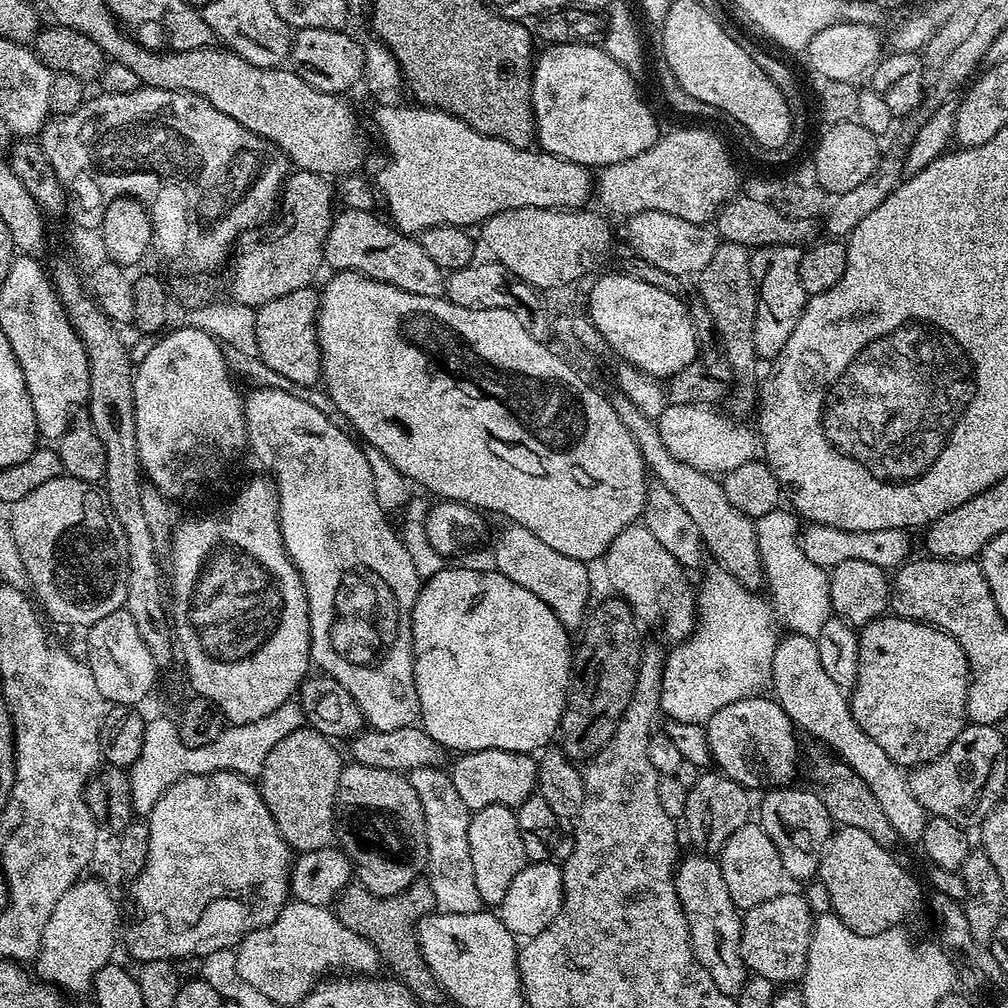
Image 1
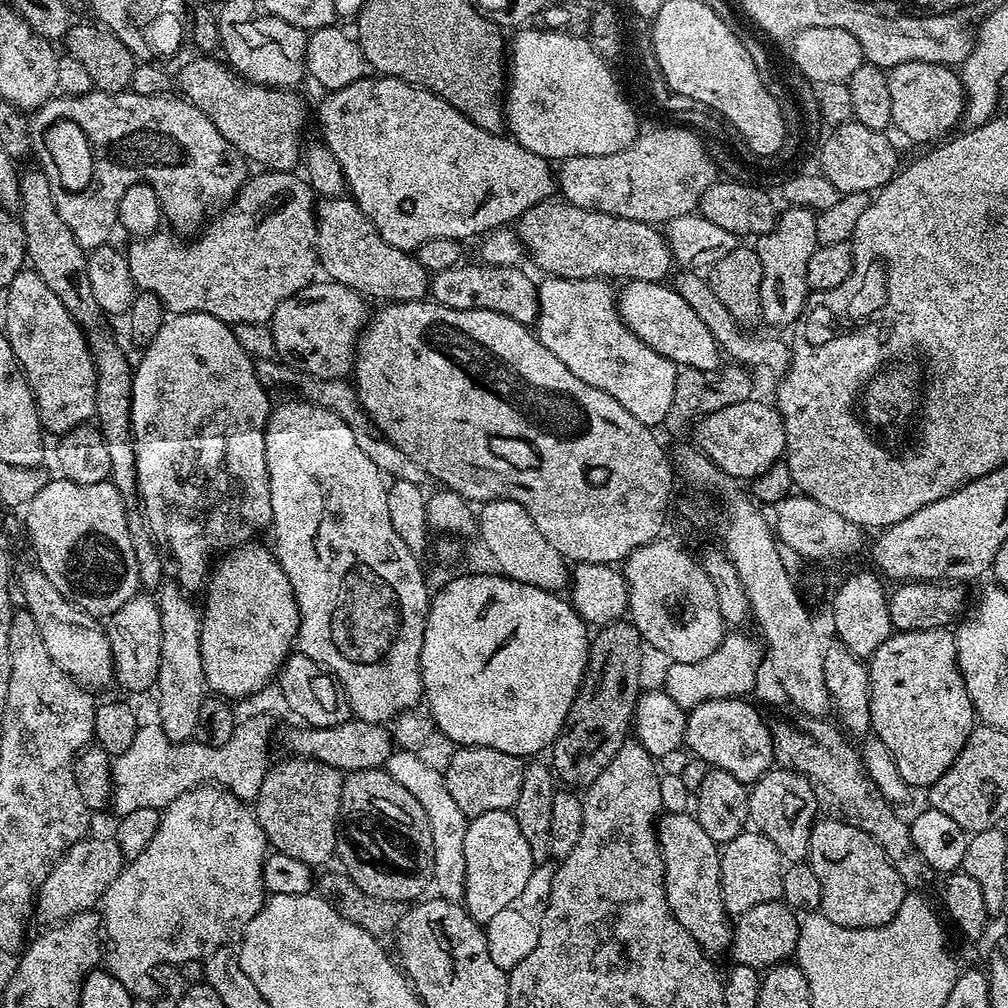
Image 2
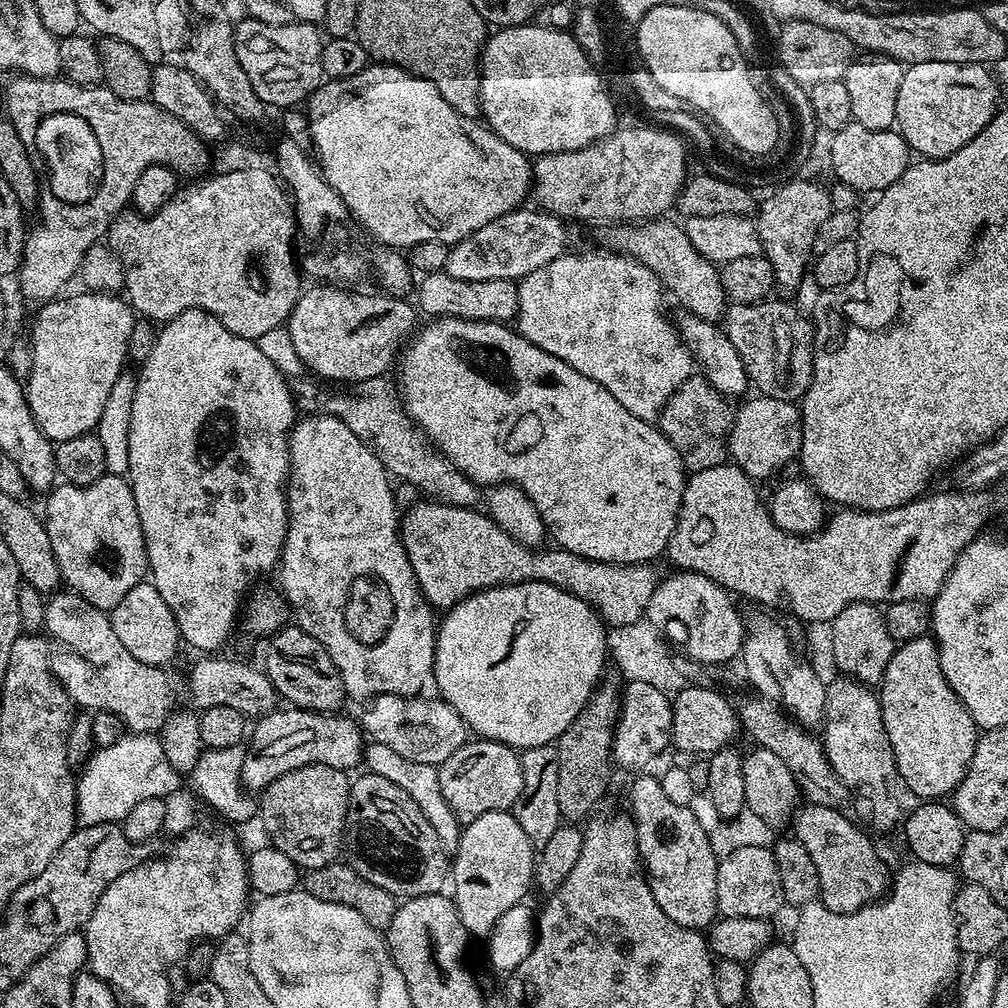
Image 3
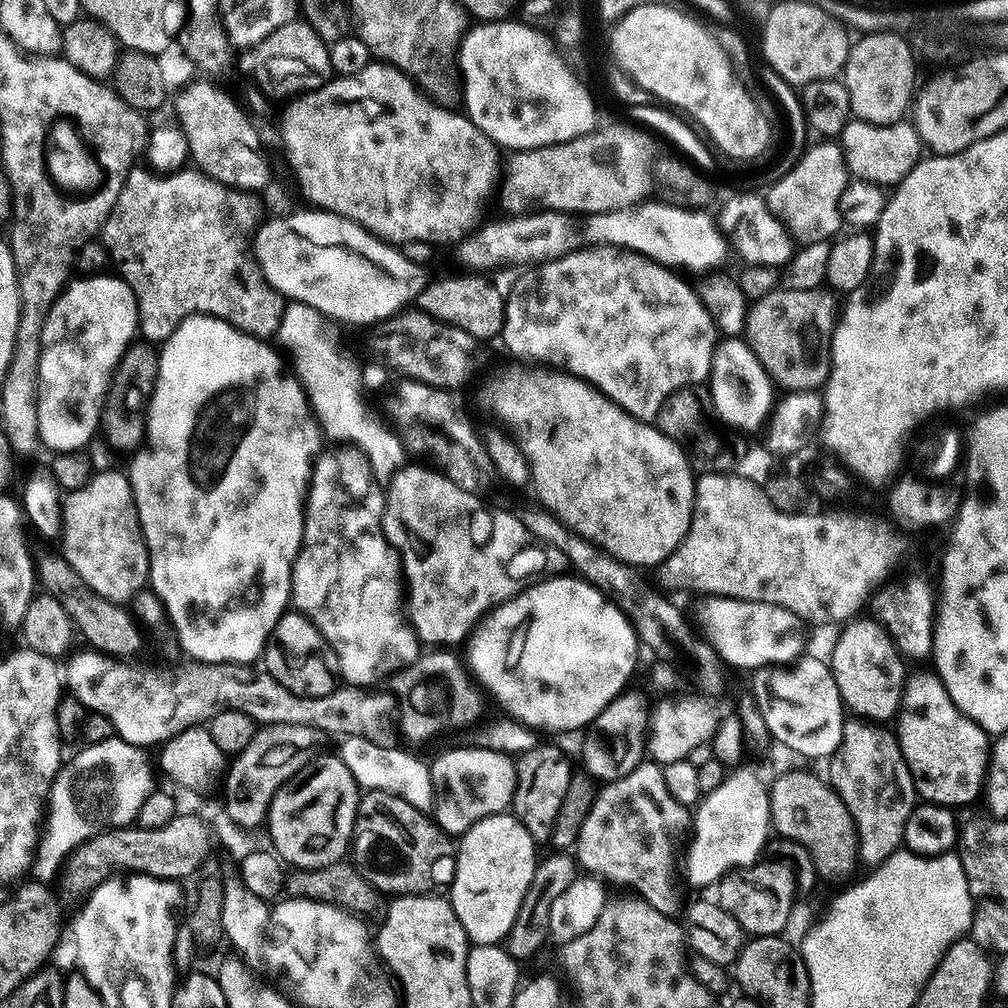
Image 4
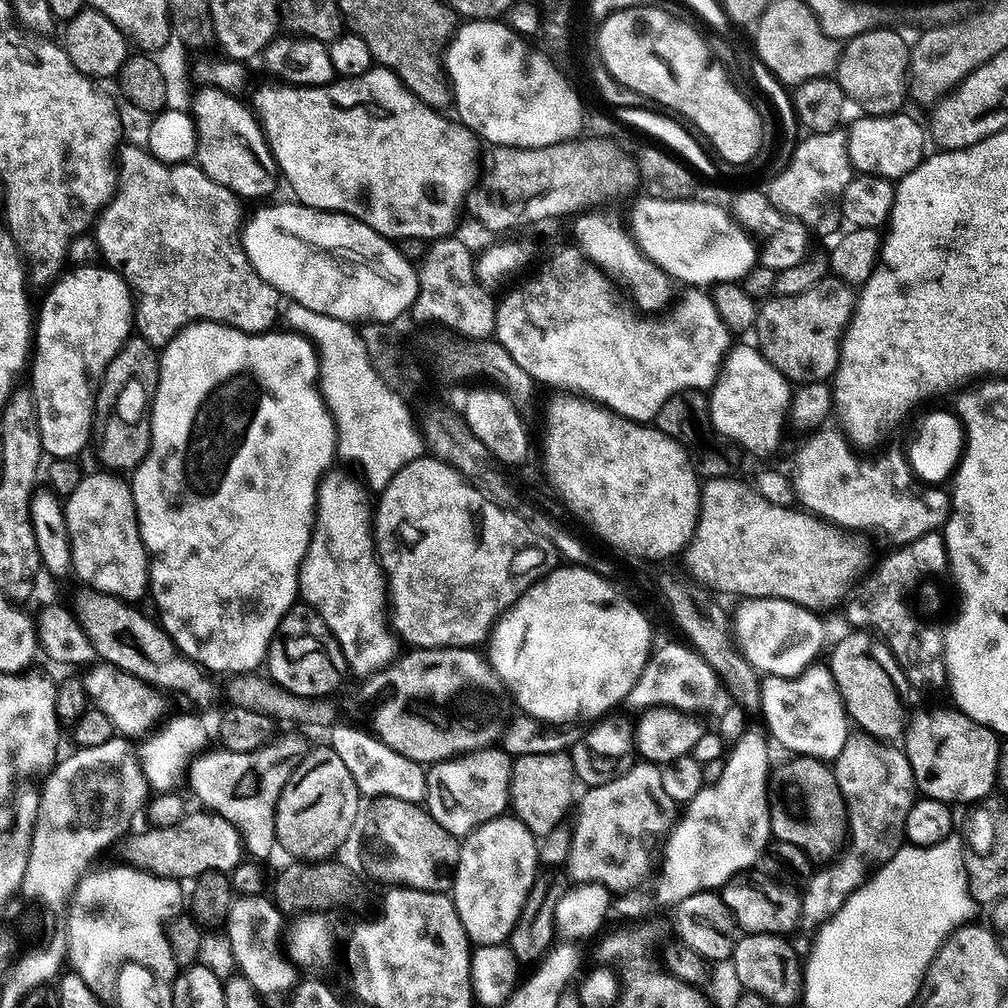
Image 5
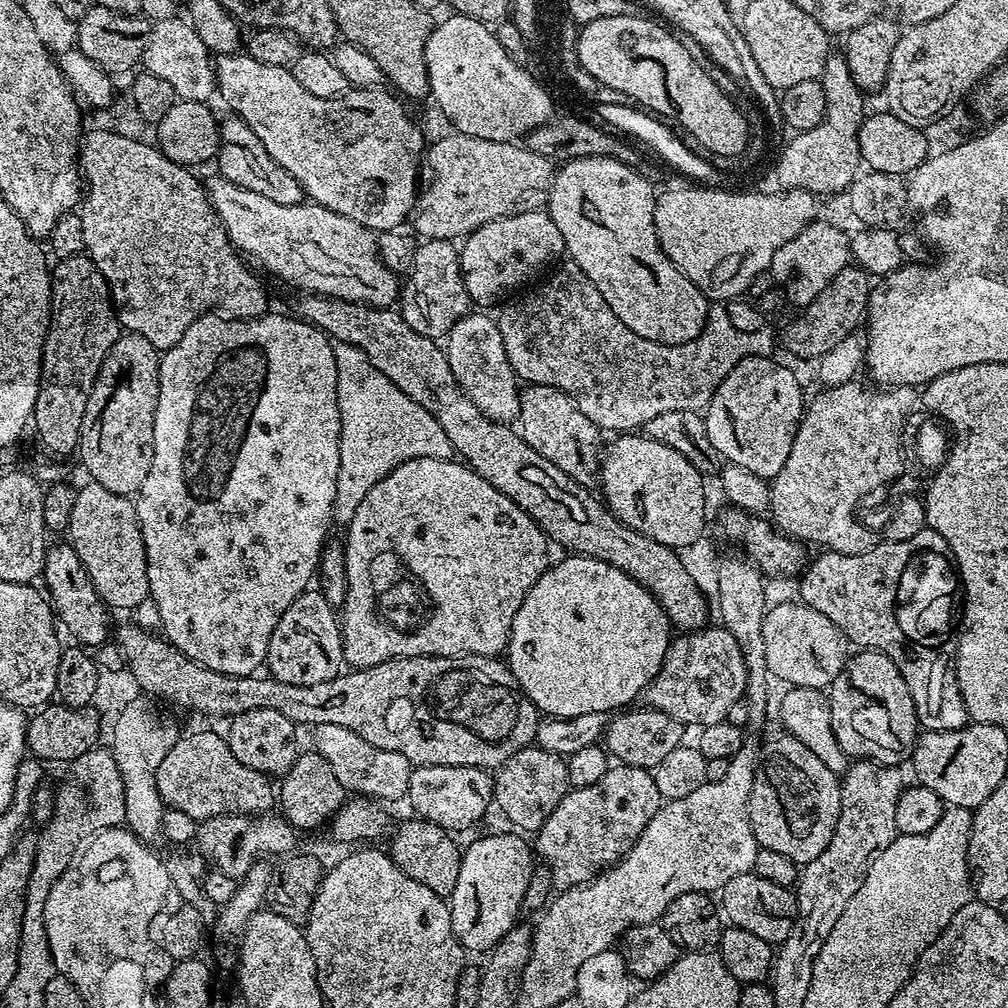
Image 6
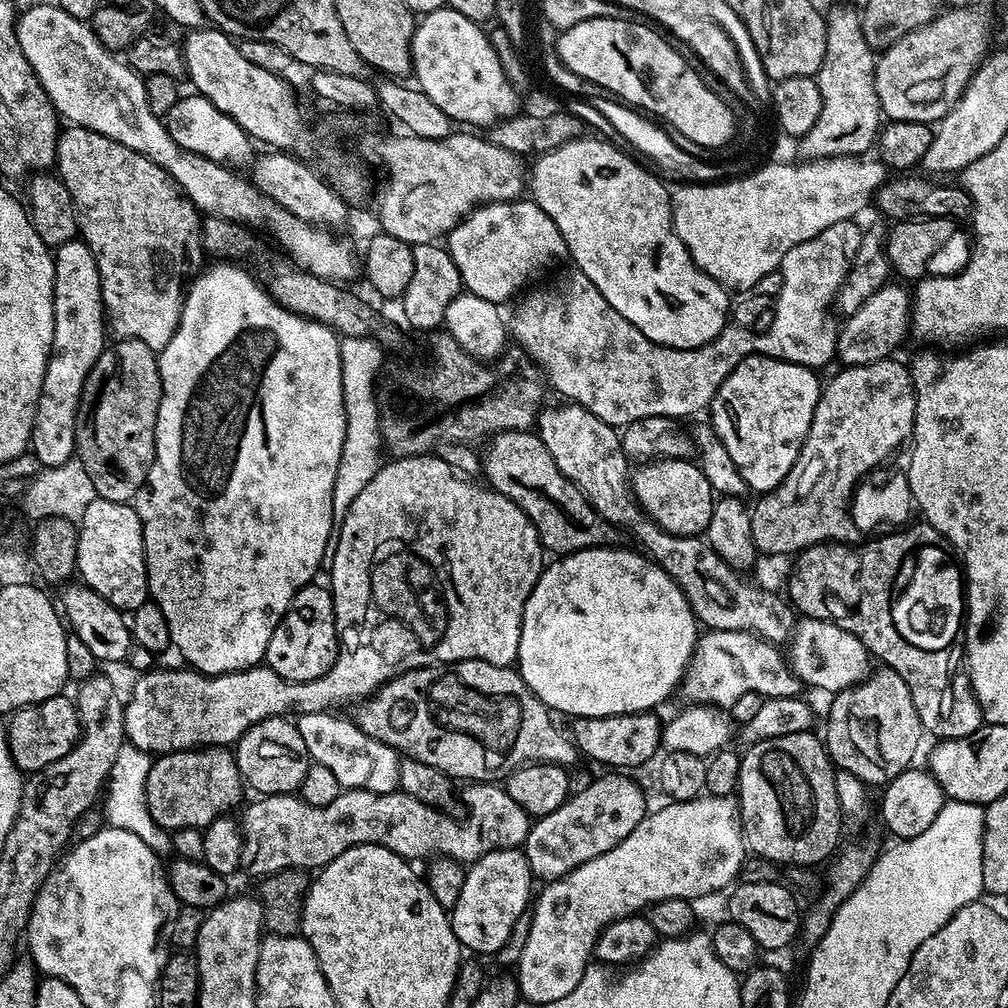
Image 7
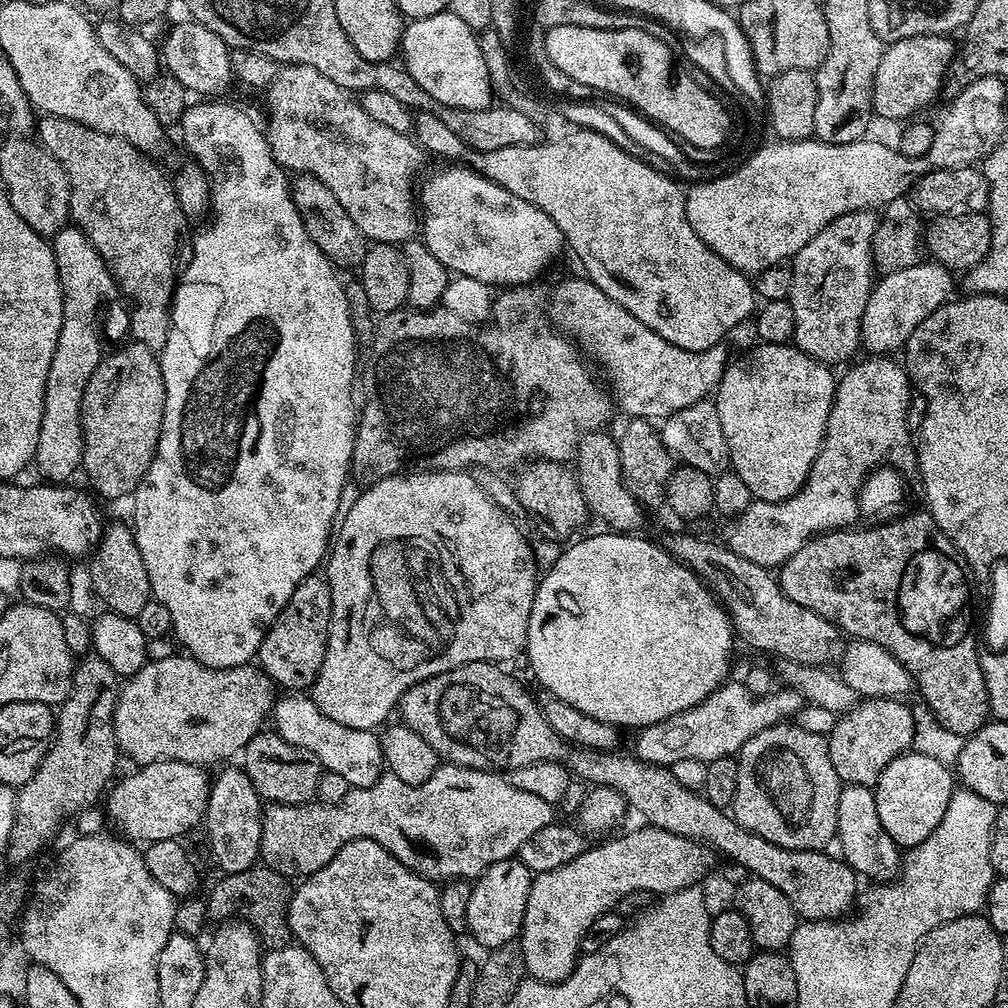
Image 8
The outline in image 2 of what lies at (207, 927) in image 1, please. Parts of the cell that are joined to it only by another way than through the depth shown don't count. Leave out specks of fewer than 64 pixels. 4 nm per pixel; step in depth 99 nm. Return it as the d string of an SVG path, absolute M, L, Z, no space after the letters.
M202 784L191 788L189 792L182 794L178 798L174 798L174 802L170 802L167 808L161 811L160 825L154 834L154 838L150 838L150 846L146 846L146 850L142 850L142 854L138 854L138 858L127 861L124 869L118 874L118 878L114 882L110 882L110 886L104 892L102 901L102 936L106 941L106 951L103 953L102 960L106 965L106 971L114 978L118 978L122 982L122 986L126 986L126 990L130 990L133 1000L137 1002L143 1002L143 1000L152 1002L155 1001L158 995L156 983L152 981L152 977L149 975L153 968L157 968L160 964L184 966L187 960L200 962L214 950L239 941L247 928L247 924L262 910L266 899L264 861L257 858L252 864L252 852L264 854L269 851L269 848L268 839L262 830L262 826L256 820L255 811L245 801L239 800L235 794L229 792L228 789L214 784Z

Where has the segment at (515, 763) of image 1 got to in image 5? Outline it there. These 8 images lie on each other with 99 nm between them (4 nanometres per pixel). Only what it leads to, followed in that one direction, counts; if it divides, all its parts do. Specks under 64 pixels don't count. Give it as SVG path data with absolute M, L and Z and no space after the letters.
M500 746L467 752L465 756L454 756L450 760L440 760L427 769L422 803L434 822L442 826L442 830L450 830L450 834L457 838L469 836L478 826L509 811L512 761L513 757Z

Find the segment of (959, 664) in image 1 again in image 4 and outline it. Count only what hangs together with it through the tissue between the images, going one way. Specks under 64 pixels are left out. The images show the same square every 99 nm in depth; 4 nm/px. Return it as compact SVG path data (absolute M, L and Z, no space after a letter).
M935 671L916 672L907 677L904 682L902 697L903 711L895 717L894 735L900 741L902 758L914 778L917 797L930 804L957 806L968 804L981 795L985 779L988 775L988 753L990 751L990 736L971 720L950 698L946 686Z

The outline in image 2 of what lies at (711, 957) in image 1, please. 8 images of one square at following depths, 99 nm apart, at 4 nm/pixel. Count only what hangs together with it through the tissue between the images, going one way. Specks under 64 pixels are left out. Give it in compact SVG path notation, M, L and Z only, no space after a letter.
M669 812L661 815L656 829L656 839L660 842L660 853L664 859L664 889L670 910L682 926L698 942L698 946L709 954L727 953L732 946L733 921L730 919L724 899L722 898L722 882L720 881L721 849L712 841L710 834L702 830L695 815L688 812Z

